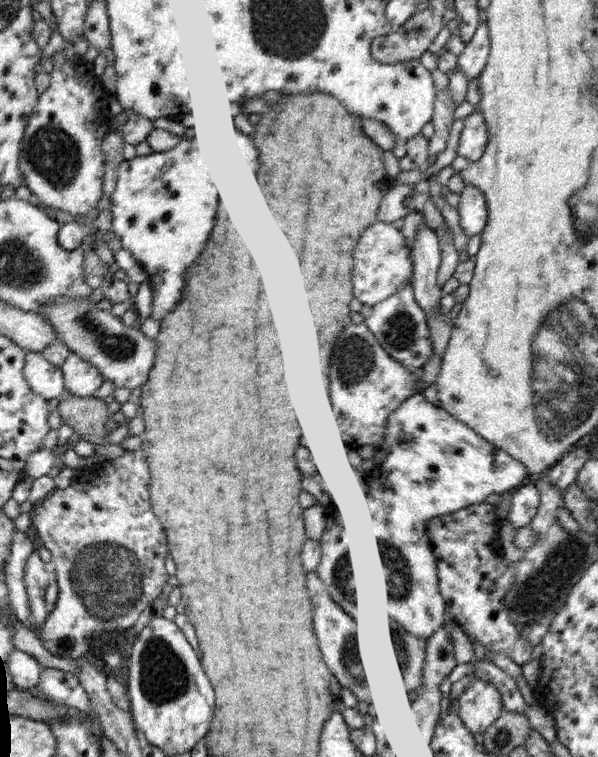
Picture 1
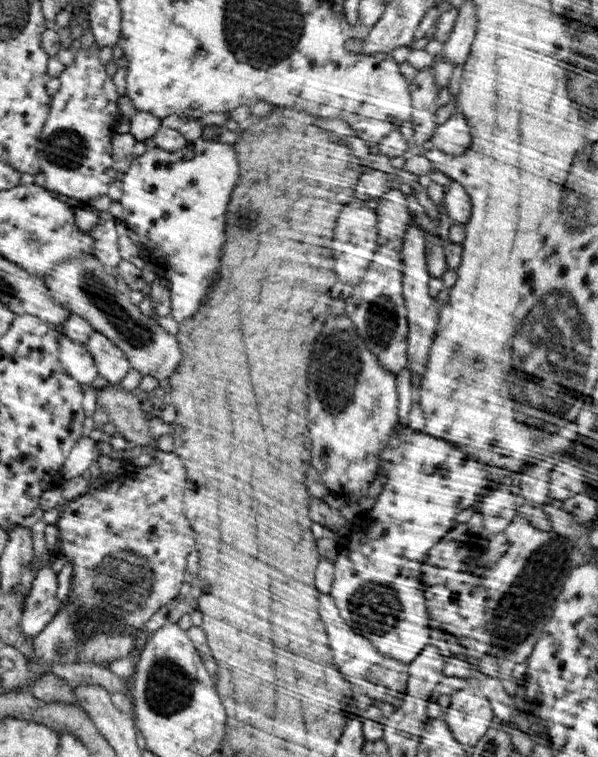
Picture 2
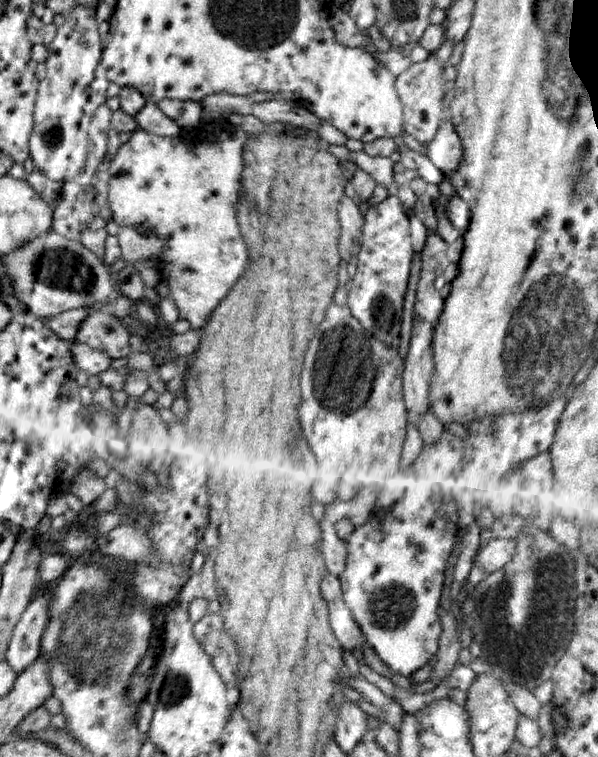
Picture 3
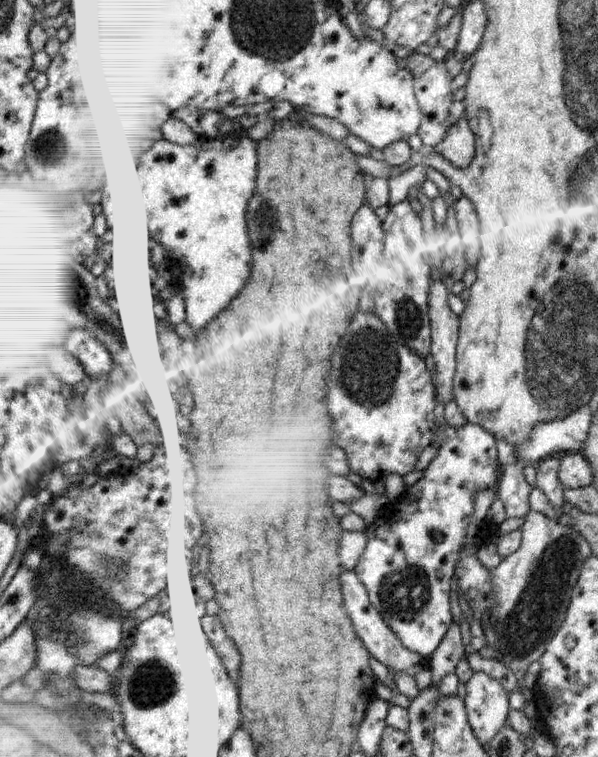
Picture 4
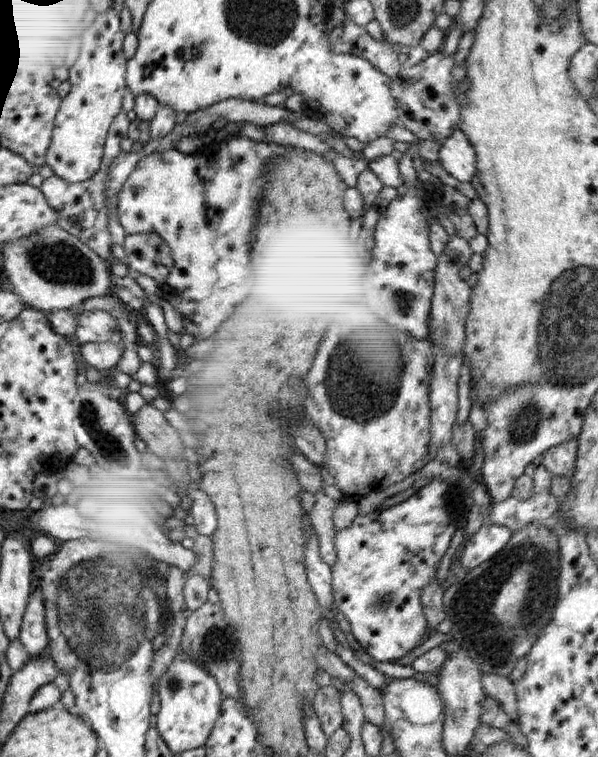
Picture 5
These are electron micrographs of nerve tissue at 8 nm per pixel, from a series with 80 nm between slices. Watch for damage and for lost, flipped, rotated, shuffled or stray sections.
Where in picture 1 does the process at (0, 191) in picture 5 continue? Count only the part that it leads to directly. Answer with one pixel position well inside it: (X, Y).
(14, 250)

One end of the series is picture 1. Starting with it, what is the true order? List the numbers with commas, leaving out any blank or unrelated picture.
1, 2, 4, 3, 5

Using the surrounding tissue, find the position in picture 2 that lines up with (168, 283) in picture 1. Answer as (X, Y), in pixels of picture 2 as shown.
(180, 280)

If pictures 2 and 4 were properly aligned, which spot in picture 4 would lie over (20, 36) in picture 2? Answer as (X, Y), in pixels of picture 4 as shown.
(6, 33)

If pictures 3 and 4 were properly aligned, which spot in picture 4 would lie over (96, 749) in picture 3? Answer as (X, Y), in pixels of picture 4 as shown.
(71, 734)

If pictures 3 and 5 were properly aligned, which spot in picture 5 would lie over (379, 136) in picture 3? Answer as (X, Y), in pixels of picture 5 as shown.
(381, 137)

